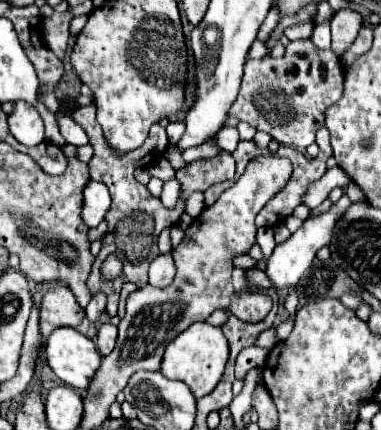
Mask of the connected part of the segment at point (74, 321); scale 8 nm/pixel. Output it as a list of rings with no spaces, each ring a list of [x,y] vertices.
[[[55,286],[45,292],[41,300],[41,346],[47,342],[47,336],[59,326],[79,326],[85,318],[85,312],[79,308],[73,292],[67,286]]]

